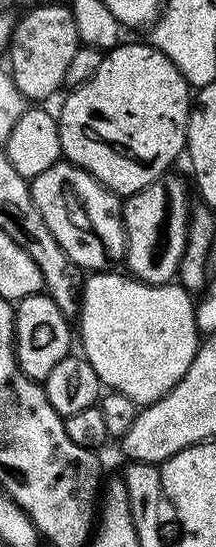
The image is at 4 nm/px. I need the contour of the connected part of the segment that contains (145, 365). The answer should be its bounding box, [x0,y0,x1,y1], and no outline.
[79,270,199,406]

